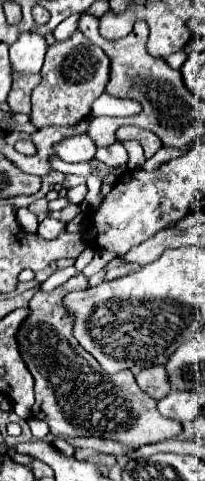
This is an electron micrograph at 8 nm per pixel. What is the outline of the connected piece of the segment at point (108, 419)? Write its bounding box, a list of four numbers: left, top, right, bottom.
[17,274,183,448]

